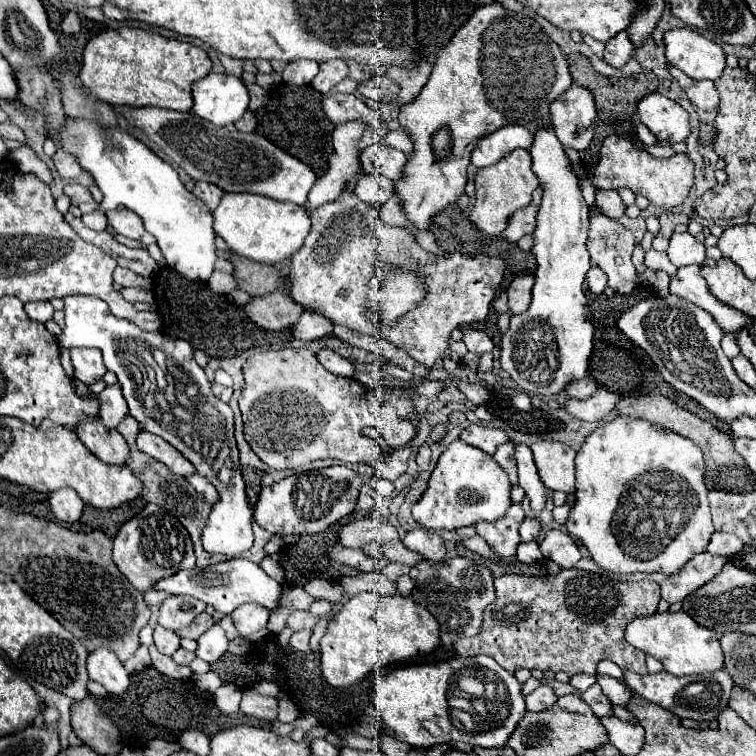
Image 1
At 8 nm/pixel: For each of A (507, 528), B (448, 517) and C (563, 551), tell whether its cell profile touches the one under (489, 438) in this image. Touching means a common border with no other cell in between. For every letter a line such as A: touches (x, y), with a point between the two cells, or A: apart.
A: apart
B: touches (476, 447)
C: apart

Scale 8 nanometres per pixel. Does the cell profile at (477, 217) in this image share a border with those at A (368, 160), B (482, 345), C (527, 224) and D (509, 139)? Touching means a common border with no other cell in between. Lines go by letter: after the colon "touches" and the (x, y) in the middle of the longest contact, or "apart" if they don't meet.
A: apart
B: apart
C: touches (511, 214)
D: touches (504, 156)

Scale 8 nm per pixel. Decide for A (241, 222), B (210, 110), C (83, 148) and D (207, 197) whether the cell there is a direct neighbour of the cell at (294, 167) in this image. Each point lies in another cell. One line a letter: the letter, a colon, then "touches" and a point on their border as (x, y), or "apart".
A: touches (266, 196)
B: touches (210, 121)
C: touches (172, 163)
D: touches (212, 184)

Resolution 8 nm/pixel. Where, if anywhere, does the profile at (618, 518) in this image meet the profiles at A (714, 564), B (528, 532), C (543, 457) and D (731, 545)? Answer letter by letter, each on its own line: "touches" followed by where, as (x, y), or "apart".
A: touches (686, 563)
B: apart
C: touches (575, 471)
D: touches (709, 540)

